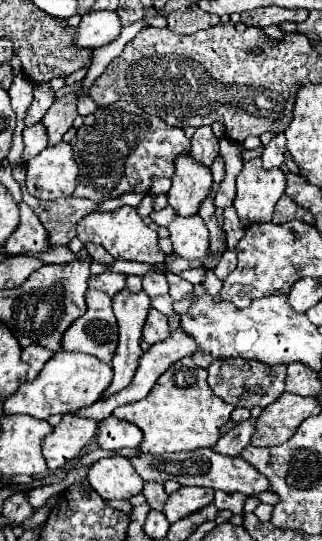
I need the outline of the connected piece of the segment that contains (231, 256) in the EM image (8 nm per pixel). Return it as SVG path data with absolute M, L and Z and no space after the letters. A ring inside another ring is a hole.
M226 249L224 255L222 255L222 259L218 261L218 265L214 267L214 275L224 281L234 269L236 269L236 251Z

